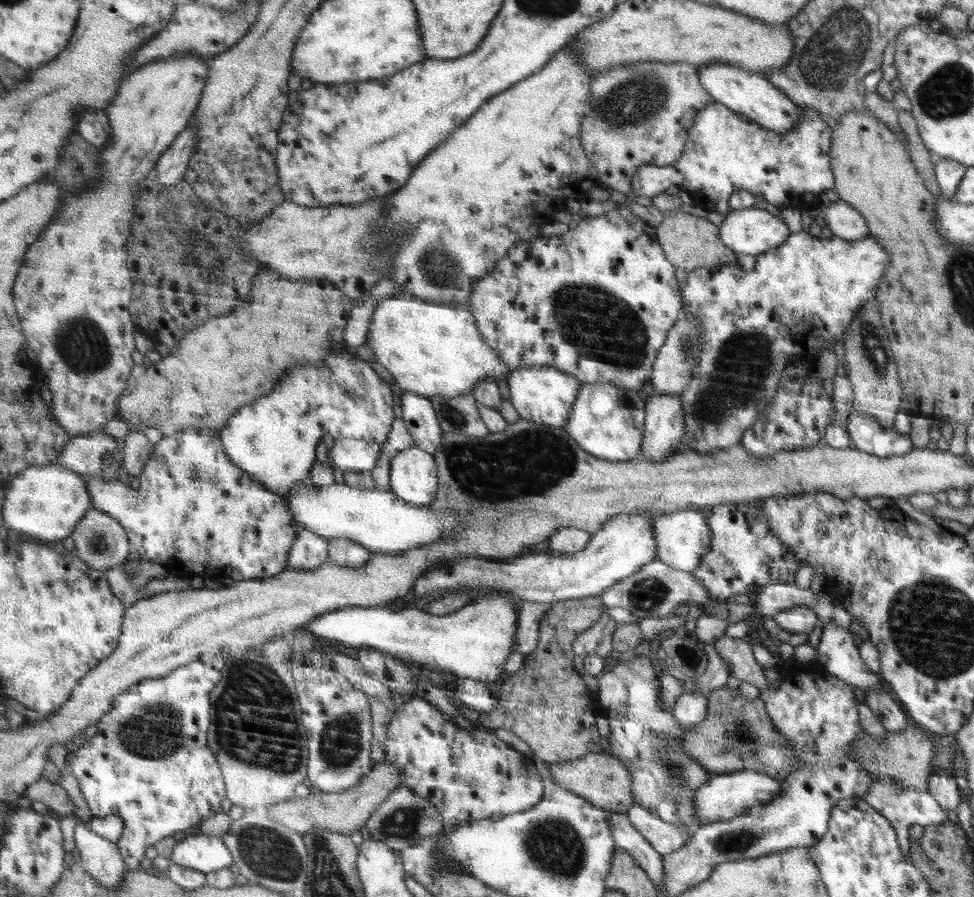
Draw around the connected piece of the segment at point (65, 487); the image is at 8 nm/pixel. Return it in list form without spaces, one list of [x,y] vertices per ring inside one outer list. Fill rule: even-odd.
[[[33,466],[19,474],[9,482],[7,501],[4,502],[4,518],[9,528],[18,530],[22,534],[28,534],[33,542],[54,542],[64,540],[73,533],[80,524],[80,521],[87,516],[90,509],[95,508],[95,496],[91,494],[88,476],[73,470],[62,470],[60,466]]]

